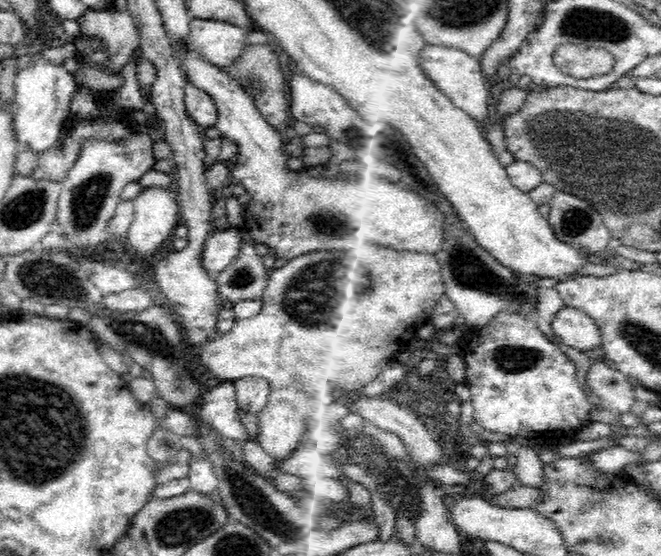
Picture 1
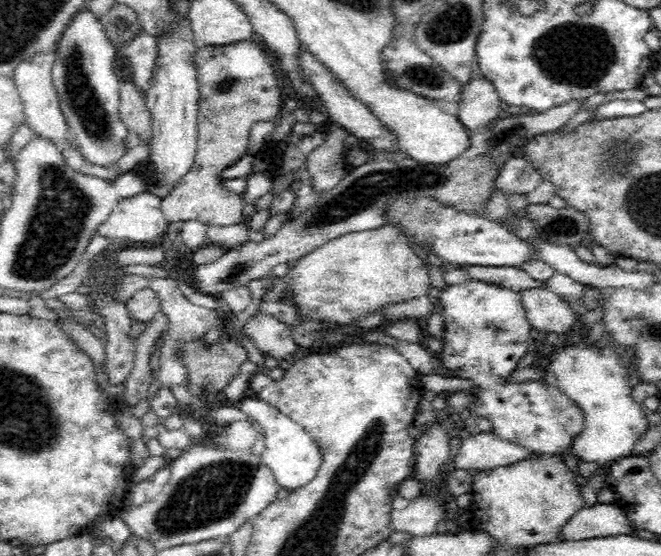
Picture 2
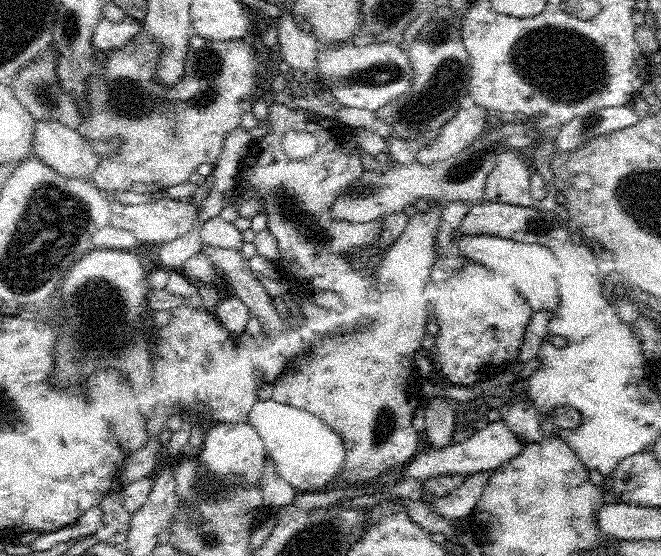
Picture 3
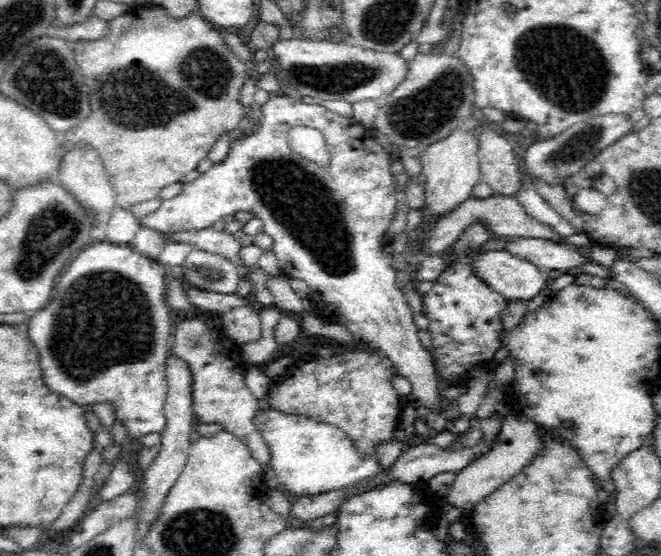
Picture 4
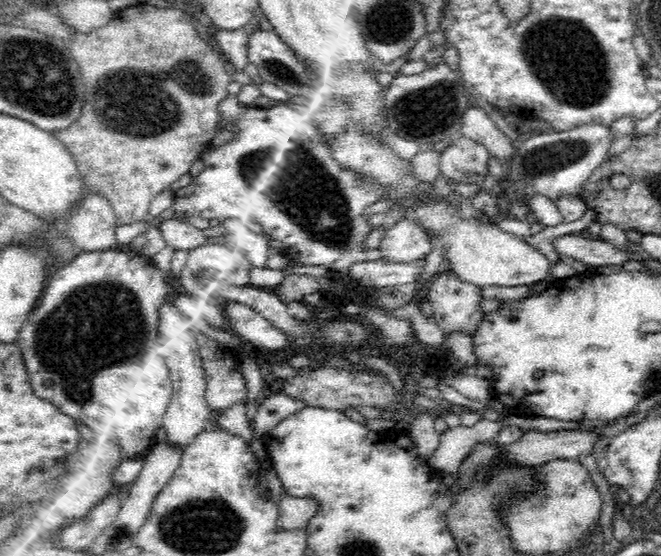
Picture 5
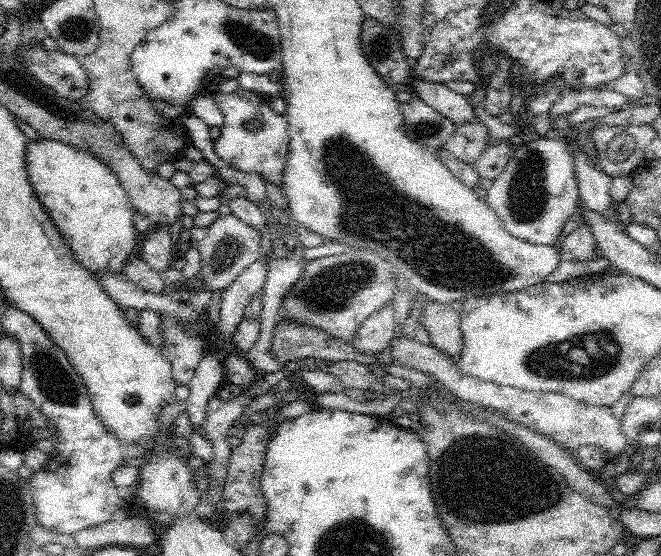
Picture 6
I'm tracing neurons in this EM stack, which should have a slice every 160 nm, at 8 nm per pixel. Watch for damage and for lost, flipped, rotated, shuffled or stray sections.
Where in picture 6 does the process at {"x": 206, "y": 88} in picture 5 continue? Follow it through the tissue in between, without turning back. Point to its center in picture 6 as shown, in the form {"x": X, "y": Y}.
{"x": 125, "y": 15}

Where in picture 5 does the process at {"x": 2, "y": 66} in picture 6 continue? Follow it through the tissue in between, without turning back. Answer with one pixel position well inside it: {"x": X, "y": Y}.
{"x": 177, "y": 233}

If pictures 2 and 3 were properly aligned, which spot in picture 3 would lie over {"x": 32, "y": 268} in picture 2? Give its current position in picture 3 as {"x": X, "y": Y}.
{"x": 26, "y": 270}

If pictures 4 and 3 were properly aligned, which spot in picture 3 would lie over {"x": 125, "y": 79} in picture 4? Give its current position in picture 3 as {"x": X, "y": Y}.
{"x": 119, "y": 81}

